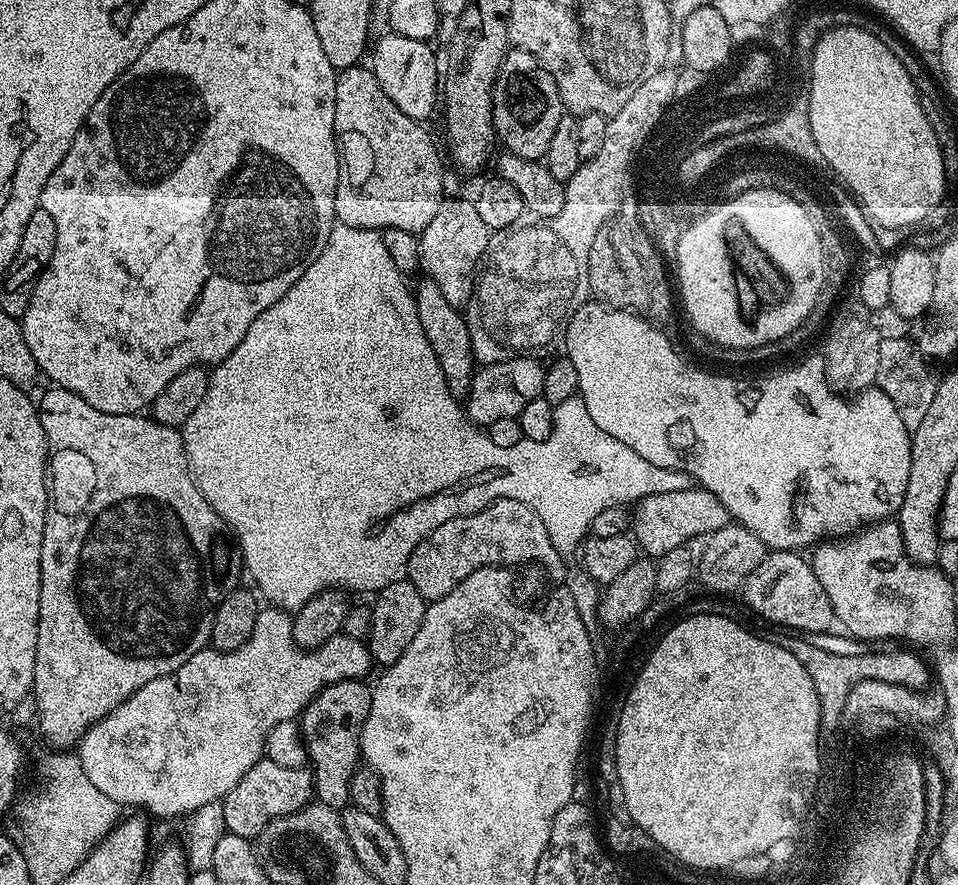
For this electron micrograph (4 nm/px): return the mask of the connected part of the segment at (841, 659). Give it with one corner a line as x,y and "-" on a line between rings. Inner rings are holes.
772,630
767,633
766,638
774,642
774,646
782,646
782,650
790,650
790,654
794,654
794,658
798,658
798,662
806,666
806,674
810,674
814,690
818,694
820,719
825,729
836,728
840,724
847,695
856,683
877,679
915,690
927,689
930,684
929,661
927,664
922,657
915,656
912,652
831,652
830,649
815,644
812,641
815,639
805,638
788,630

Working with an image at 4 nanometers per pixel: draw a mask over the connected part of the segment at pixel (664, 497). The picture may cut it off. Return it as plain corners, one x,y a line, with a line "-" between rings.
693,486
686,490
670,490
666,494
650,494
643,496
635,505
630,516
630,532
637,545
644,548
649,557
659,558
666,554
666,550
683,548
695,536
707,538
713,532
722,530
722,526
730,523
730,517
726,506
718,502
714,494
705,492
699,486

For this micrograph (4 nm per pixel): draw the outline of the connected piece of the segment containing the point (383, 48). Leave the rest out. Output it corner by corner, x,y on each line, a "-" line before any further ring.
385,34
375,41
376,53
370,67
378,78
386,98
402,110
412,120
427,121
427,116
438,108
438,64
432,53
432,44
427,40
406,38
395,34

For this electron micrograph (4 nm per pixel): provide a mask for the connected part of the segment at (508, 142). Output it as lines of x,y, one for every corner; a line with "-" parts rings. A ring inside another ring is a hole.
512,48
500,62
496,80
492,83
492,127
507,151
523,160
543,161
550,147
550,138
558,122
566,115
554,78
534,58
521,48

